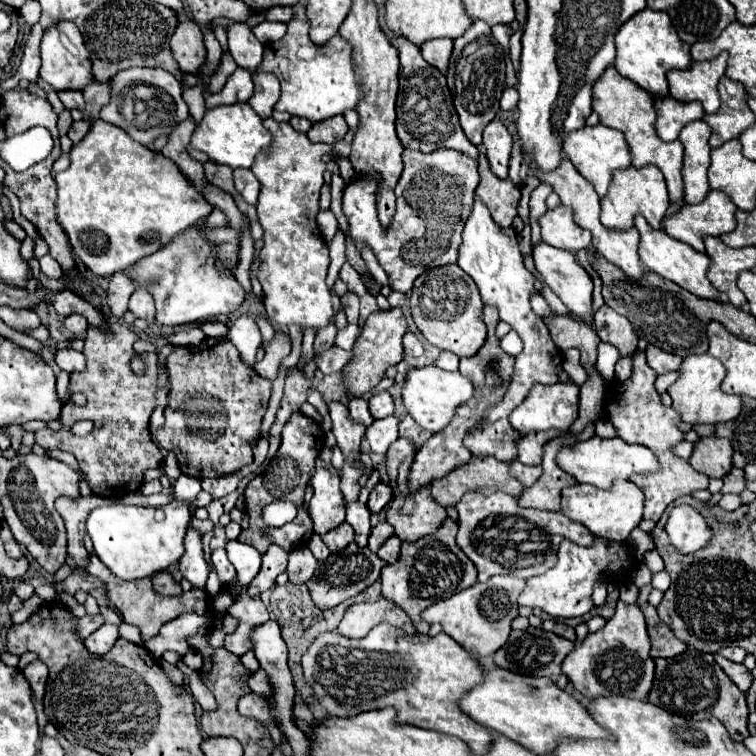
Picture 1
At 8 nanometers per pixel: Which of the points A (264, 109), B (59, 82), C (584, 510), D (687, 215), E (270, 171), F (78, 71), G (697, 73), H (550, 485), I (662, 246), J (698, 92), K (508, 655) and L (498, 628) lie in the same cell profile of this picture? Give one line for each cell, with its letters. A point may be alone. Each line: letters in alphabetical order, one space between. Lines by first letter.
A
B F
C
D
E
G J
H
I
K
L

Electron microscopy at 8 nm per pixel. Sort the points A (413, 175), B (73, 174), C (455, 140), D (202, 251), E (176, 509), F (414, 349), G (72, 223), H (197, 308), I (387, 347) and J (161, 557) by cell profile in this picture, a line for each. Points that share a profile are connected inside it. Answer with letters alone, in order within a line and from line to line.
A
B G
C
D H
E J
F
I

